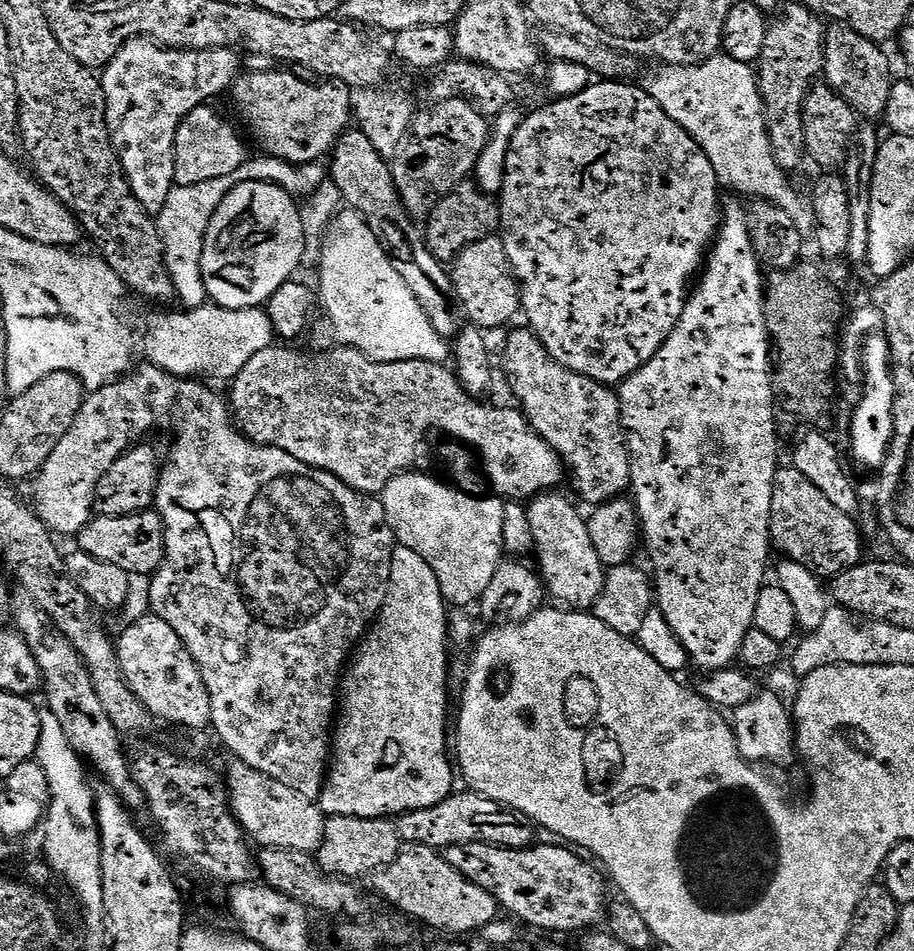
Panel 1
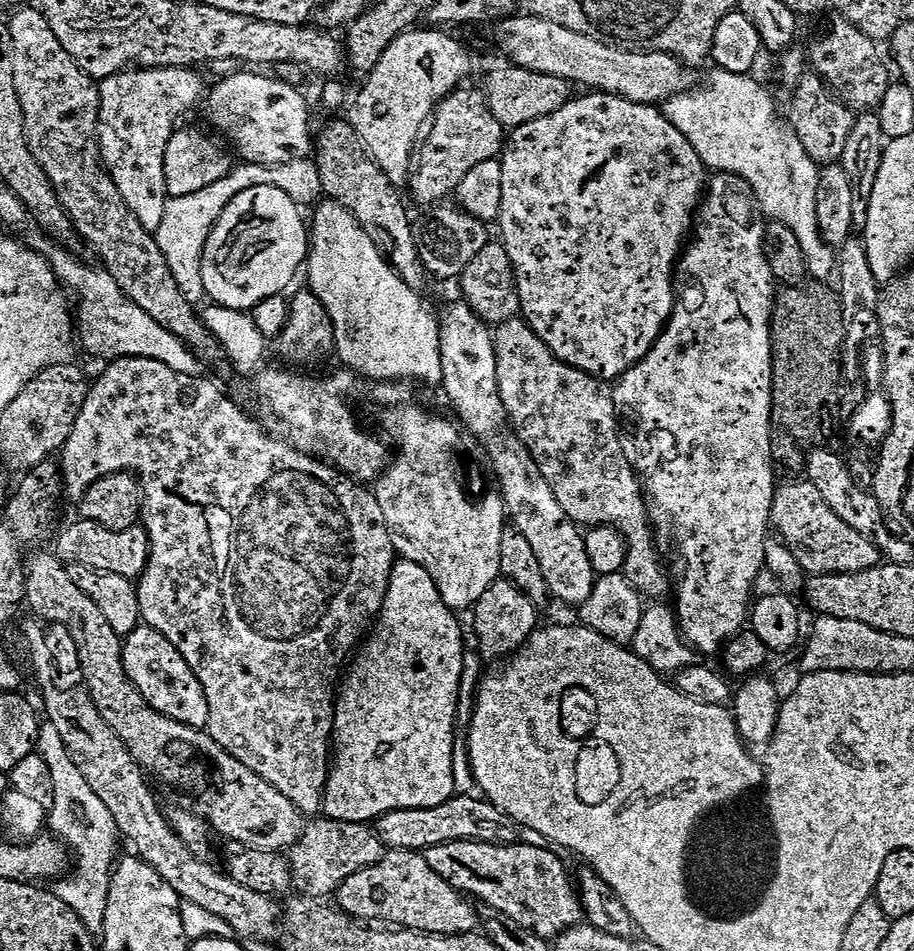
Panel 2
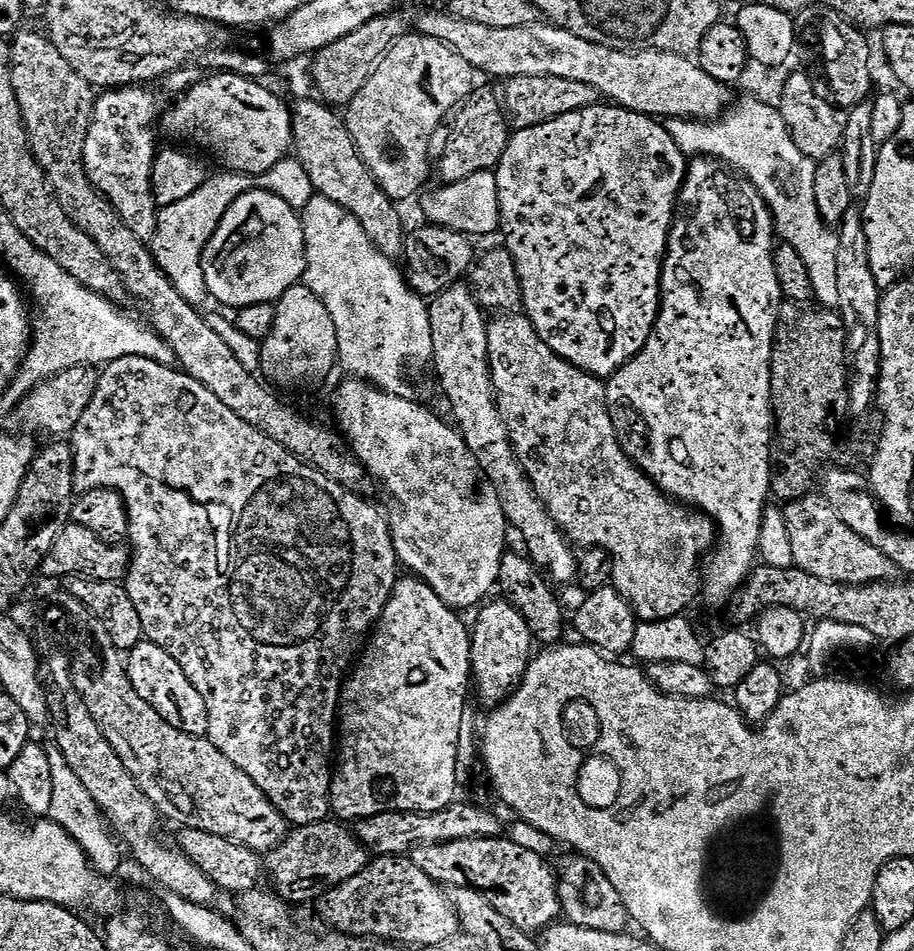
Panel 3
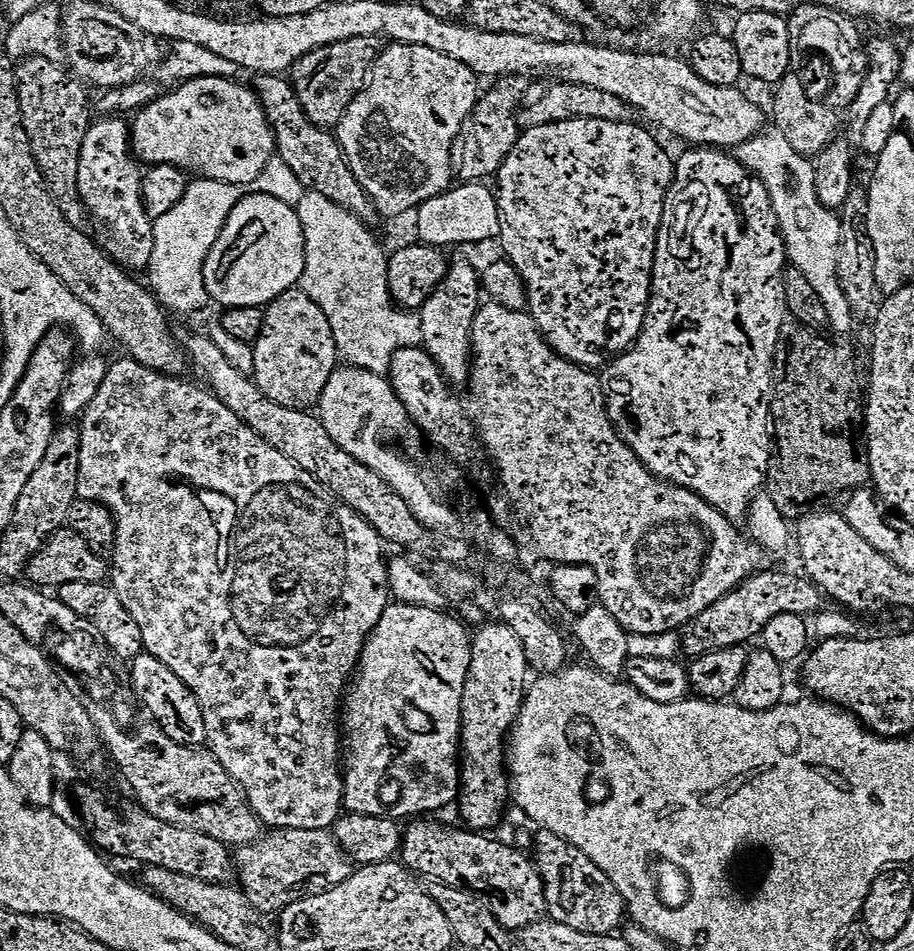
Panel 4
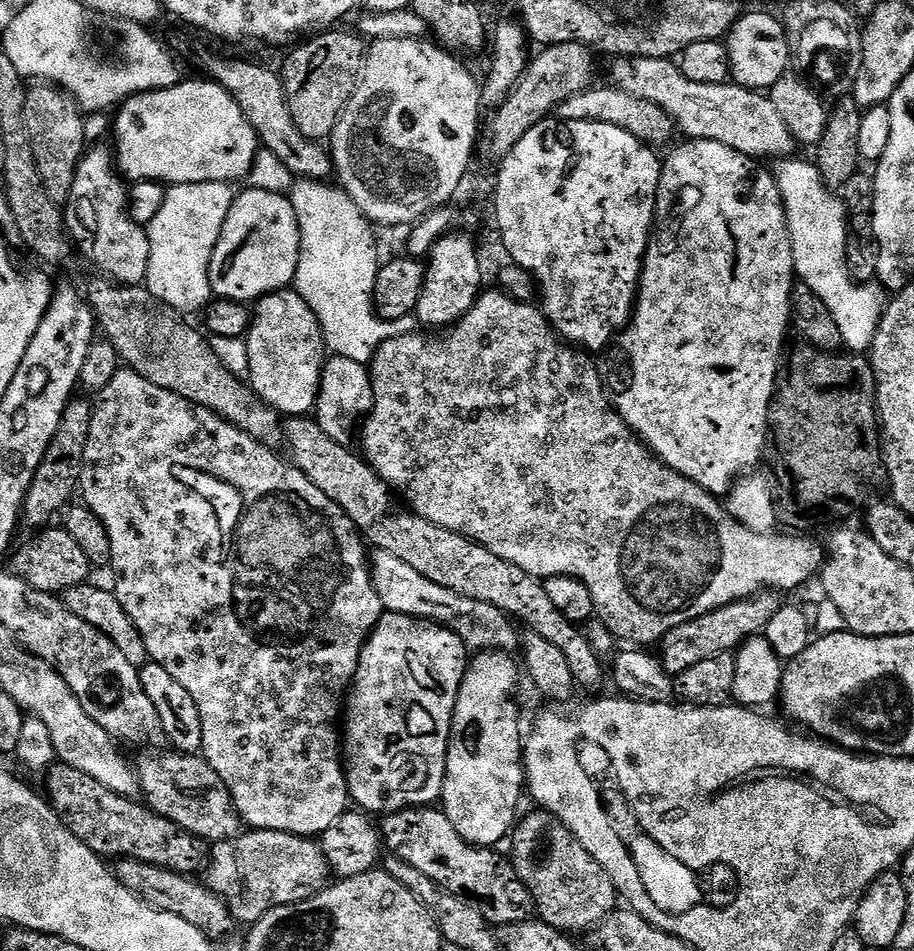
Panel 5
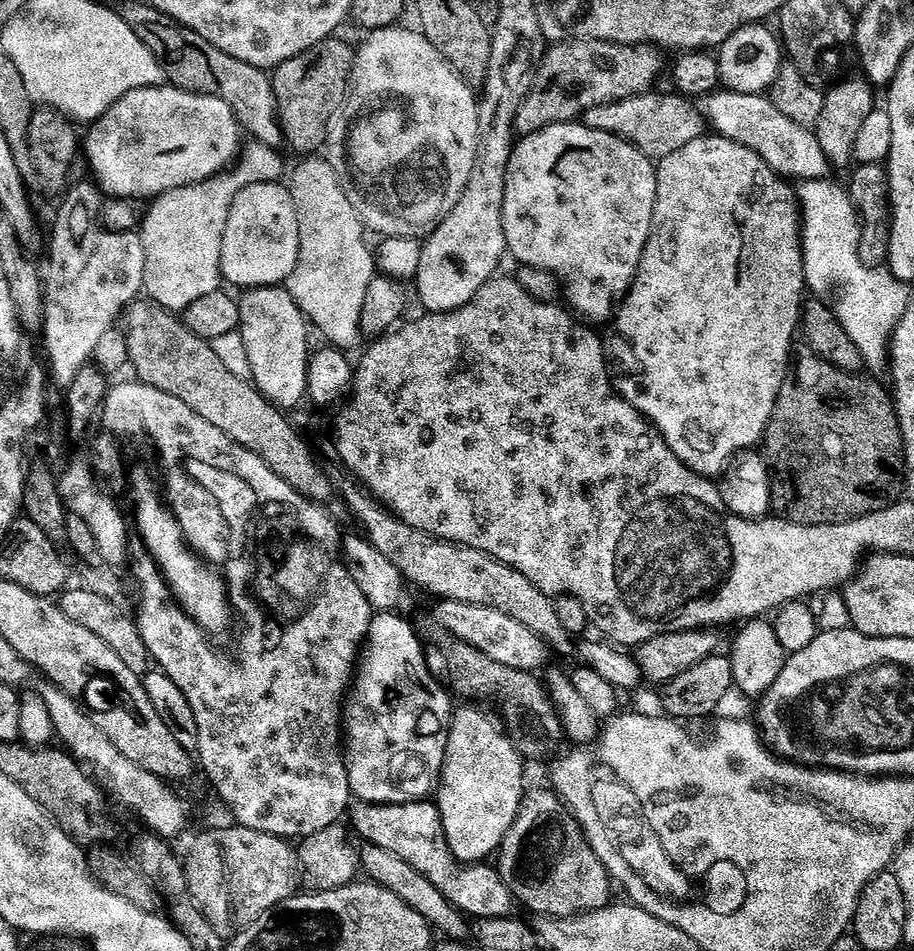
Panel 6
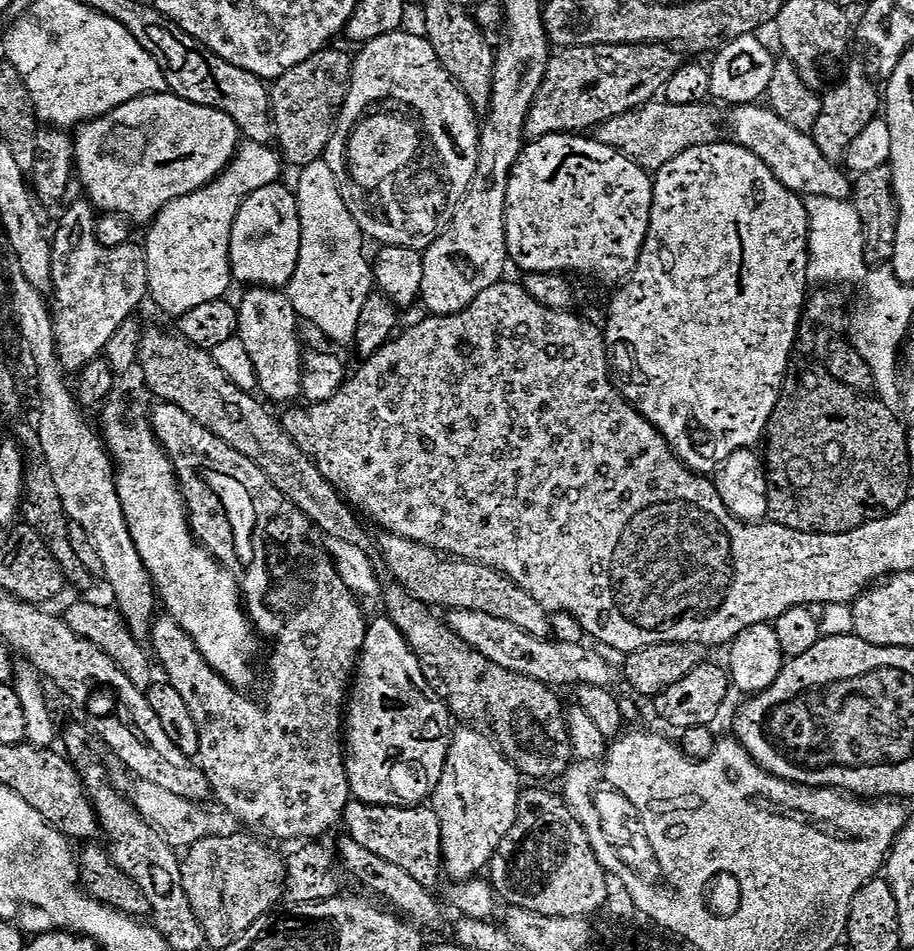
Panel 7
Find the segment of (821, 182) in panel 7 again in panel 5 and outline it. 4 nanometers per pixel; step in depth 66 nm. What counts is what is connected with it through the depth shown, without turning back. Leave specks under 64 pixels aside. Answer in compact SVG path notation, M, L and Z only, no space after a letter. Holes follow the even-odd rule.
M659 55L642 56L639 58L620 58L615 61L612 68L611 83L617 88L626 90L646 102L654 102L671 118L673 125L685 132L685 137L694 140L713 140L722 142L734 150L741 152L743 156L761 158L760 156L776 156L775 158L788 158L797 151L798 145L786 122L782 122L782 114L774 110L774 102L767 95L751 88L741 88L735 82L727 82L716 85L702 85L686 78L683 70L673 63L671 59L661 58Z

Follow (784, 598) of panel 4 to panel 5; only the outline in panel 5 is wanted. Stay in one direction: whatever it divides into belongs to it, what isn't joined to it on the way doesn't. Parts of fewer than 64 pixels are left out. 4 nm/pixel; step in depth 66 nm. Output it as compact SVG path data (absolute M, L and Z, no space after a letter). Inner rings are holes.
M769 590L760 592L748 600L739 600L731 603L730 606L720 607L710 614L703 615L702 618L692 619L670 630L669 634L666 634L660 641L662 648L660 652L658 651L658 658L667 673L671 676L679 676L704 660L733 653L745 641L763 633L770 618L778 614L781 606L781 597Z

